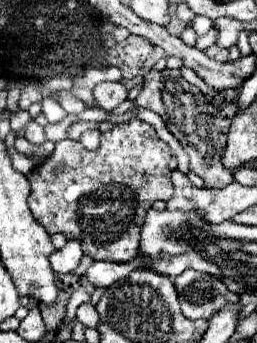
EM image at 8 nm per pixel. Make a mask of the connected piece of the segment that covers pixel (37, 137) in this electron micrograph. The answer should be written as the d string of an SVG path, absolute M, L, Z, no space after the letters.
M30 121L30 123L26 125L26 133L24 133L24 137L26 137L32 145L42 145L42 143L46 141L44 127L40 127L40 125L34 123L34 121Z

